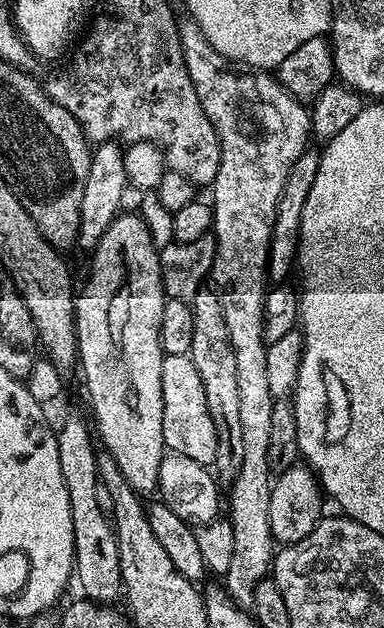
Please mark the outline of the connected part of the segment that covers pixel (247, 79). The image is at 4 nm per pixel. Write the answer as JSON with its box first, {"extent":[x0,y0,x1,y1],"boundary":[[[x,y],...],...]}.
{"extent":[178,18,312,609],"boundary":[[[183,18],[179,22],[178,32],[184,61],[188,65],[188,77],[192,77],[192,85],[196,85],[196,97],[200,97],[200,105],[204,105],[204,113],[208,113],[208,121],[212,121],[222,146],[220,169],[212,184],[212,238],[215,246],[212,286],[220,297],[224,321],[228,321],[228,337],[232,337],[232,349],[236,349],[236,381],[240,384],[240,425],[244,429],[244,465],[240,465],[240,473],[236,473],[233,483],[228,487],[228,518],[232,525],[233,552],[231,566],[224,576],[224,586],[236,606],[250,609],[254,606],[256,585],[271,574],[276,554],[276,540],[268,521],[272,474],[268,467],[267,454],[271,440],[272,409],[276,397],[268,387],[268,343],[263,338],[264,305],[268,292],[266,262],[270,252],[272,225],[276,221],[276,205],[280,201],[280,193],[284,193],[284,181],[288,181],[292,165],[296,165],[298,158],[308,150],[309,143],[306,142],[311,142],[312,139],[310,111],[307,104],[288,93],[288,89],[284,89],[284,85],[273,74],[262,69],[239,69],[220,53],[216,53],[216,49],[212,49],[212,45],[194,19]]]}

